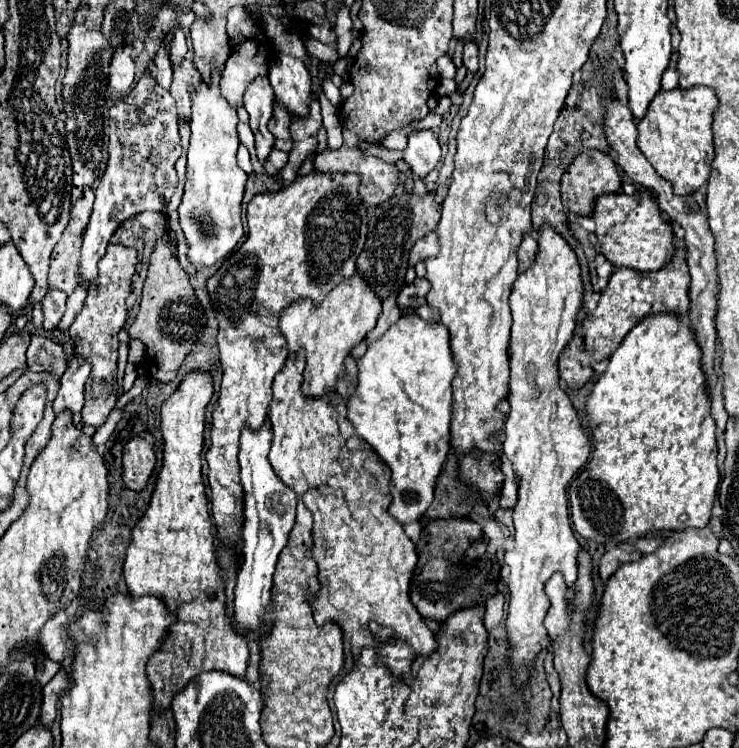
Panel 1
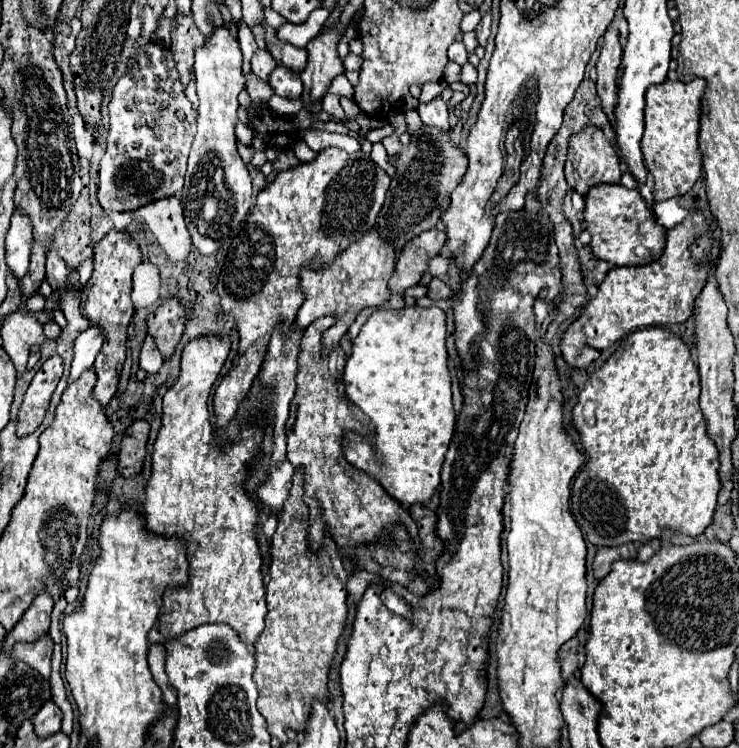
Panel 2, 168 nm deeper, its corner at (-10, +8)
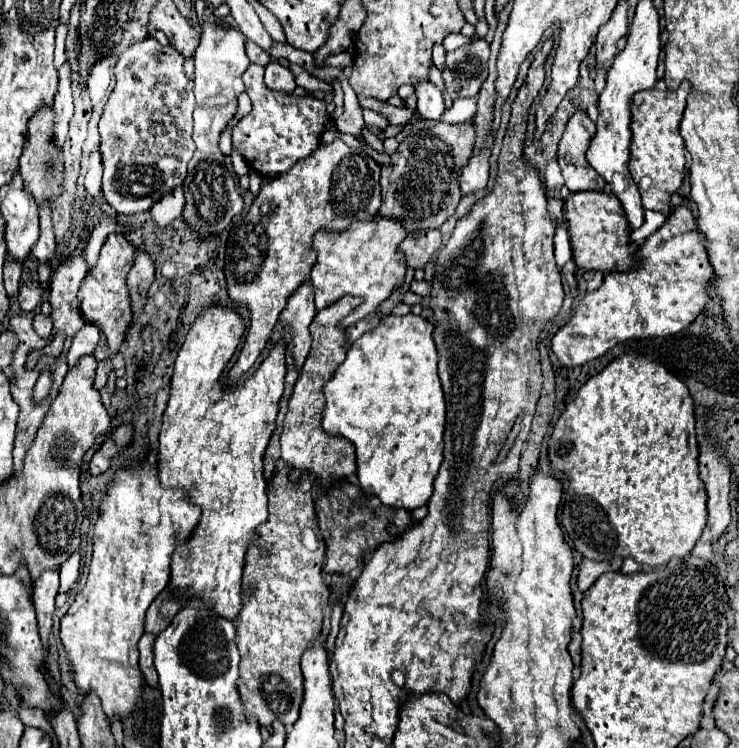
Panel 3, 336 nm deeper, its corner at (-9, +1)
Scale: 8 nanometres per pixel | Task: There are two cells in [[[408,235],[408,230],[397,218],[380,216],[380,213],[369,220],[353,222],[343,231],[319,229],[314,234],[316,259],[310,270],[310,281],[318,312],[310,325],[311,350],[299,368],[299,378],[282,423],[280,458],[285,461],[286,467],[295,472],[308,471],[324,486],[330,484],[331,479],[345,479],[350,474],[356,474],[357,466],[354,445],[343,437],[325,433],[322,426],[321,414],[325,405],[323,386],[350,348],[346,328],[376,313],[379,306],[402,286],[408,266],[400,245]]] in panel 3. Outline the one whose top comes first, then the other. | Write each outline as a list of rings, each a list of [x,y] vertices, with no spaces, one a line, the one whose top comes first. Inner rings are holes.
[[[380,213],[369,220],[353,222],[343,231],[319,229],[313,238],[316,259],[310,270],[316,310],[325,309],[345,295],[362,297],[362,303],[341,319],[340,327],[345,329],[376,313],[404,282],[408,266],[400,245],[408,235],[397,218],[380,216]]]
[[[345,295],[325,309],[318,310],[310,325],[311,350],[307,354],[305,363],[299,368],[299,378],[295,382],[293,394],[289,398],[289,409],[282,423],[280,458],[285,461],[286,467],[295,472],[308,471],[312,478],[319,479],[324,486],[330,484],[331,479],[345,479],[350,474],[356,474],[354,445],[343,437],[325,433],[321,414],[325,405],[323,386],[340,366],[350,348],[347,330],[340,327],[341,319],[347,317],[361,303],[362,297]]]

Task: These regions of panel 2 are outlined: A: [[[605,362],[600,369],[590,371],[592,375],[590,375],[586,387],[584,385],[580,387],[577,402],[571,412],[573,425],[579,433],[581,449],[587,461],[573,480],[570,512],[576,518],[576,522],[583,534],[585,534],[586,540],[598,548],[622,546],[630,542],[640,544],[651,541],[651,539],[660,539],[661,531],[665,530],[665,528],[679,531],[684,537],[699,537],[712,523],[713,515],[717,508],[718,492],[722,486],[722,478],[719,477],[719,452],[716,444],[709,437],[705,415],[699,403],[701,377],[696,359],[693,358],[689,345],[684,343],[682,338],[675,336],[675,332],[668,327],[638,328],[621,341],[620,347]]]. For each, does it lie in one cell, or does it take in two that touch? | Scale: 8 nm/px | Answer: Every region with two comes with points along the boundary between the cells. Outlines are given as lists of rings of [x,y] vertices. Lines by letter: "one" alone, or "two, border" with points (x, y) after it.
A: one

